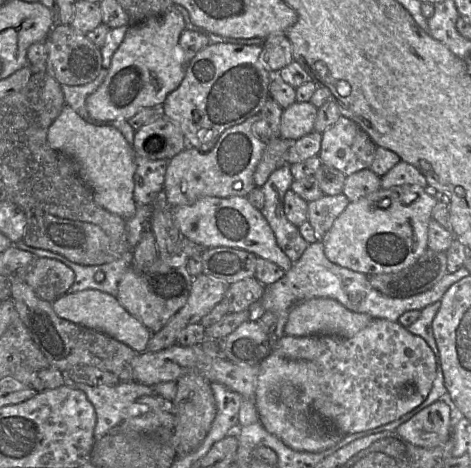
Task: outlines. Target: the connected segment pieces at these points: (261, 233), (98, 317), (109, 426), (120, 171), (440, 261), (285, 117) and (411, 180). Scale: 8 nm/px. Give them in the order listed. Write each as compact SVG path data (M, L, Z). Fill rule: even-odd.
M206 196L192 205L172 207L172 214L180 233L206 249L232 247L246 250L277 264L284 271L290 270L293 265L293 262L277 245L274 233L261 211L255 208L247 197Z
M87 289L75 293L67 293L52 303L57 316L77 325L104 333L124 344L137 353L146 351L151 331L137 318L127 312L117 298L99 290Z
M65 375L65 384L83 391L96 413L95 441L113 433L117 427L131 417L140 416L148 410L137 400L156 394L153 387L138 382L122 382L115 386L89 386L77 383Z
M66 104L49 127L47 141L53 149L74 160L80 177L92 189L99 206L125 220L136 214L133 195L136 153L117 128L88 123Z
M427 249L412 265L391 273L370 275L373 288L392 298L406 298L431 289L447 271L447 254Z
M295 101L282 112L279 135L283 139L298 140L314 131L318 109L309 102Z
M400 160L388 172L381 176L383 189L419 191L430 190L425 176L413 165Z

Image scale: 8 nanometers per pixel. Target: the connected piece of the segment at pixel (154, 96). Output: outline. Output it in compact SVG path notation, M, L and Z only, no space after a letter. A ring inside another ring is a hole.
M175 6L162 16L150 17L139 23L130 23L122 43L112 56L106 78L86 99L89 114L98 121L128 120L143 108L161 107L168 94L181 84L185 76L188 63L184 62L179 44L180 36L185 29L183 16Z

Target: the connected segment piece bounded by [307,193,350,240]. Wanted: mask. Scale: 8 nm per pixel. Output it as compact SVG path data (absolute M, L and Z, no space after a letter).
M343 193L322 195L319 199L308 202L307 221L312 225L318 240L323 239L349 202Z

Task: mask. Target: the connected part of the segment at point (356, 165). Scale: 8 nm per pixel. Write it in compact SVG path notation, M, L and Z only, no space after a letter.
M340 116L335 124L322 133L318 158L323 165L349 176L369 168L377 145L353 120Z

